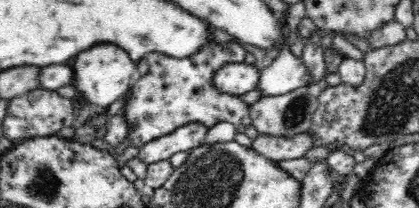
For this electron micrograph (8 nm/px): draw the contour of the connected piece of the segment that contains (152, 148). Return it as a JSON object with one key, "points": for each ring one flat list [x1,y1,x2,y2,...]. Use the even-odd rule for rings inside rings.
{"points":[[200,124,186,125,176,131,157,137,139,148,139,159,150,165,162,160,168,160,174,153,194,150,203,142,208,127]]}

